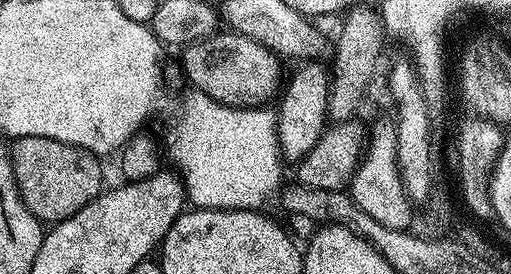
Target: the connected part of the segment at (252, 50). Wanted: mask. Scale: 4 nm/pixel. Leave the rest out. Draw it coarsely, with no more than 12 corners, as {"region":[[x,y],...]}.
{"region":[[232,30],[184,45],[198,92],[260,105],[282,61]]}

